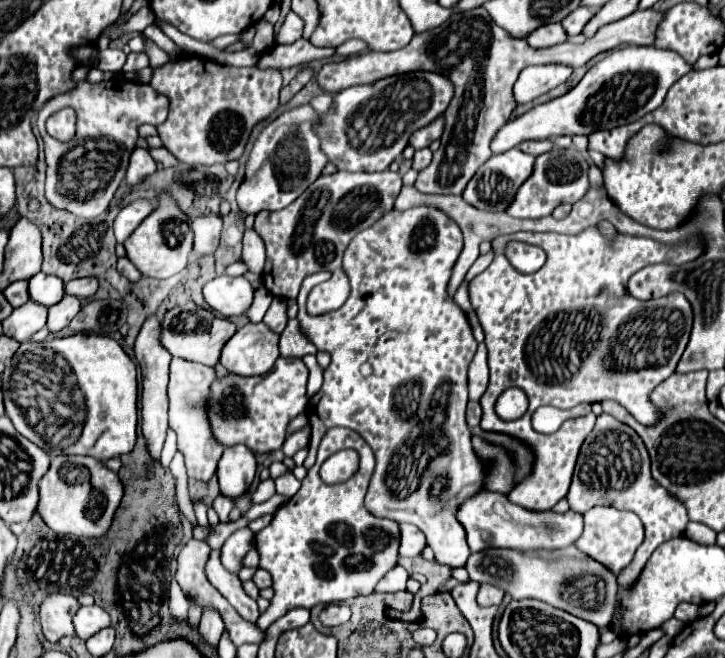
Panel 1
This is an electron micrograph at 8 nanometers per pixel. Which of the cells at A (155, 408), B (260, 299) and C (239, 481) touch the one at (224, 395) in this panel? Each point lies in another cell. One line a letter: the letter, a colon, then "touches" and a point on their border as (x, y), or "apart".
A: apart
B: apart
C: touches (242, 446)

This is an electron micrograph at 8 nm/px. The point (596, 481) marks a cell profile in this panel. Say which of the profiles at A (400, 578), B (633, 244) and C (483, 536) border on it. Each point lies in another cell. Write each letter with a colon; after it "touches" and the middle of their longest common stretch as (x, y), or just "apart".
A: apart
B: touches (578, 455)
C: touches (576, 511)

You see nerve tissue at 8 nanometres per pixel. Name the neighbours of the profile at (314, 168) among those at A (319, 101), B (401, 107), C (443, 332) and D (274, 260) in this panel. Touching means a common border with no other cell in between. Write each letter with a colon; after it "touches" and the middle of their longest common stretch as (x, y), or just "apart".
A: touches (313, 108)
B: touches (318, 138)
C: apart
D: touches (291, 202)

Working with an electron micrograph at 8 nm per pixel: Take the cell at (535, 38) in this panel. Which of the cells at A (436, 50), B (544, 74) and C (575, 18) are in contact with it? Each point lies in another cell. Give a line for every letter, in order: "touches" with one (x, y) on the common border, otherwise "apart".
A: touches (543, 47)
B: apart
C: touches (563, 29)

